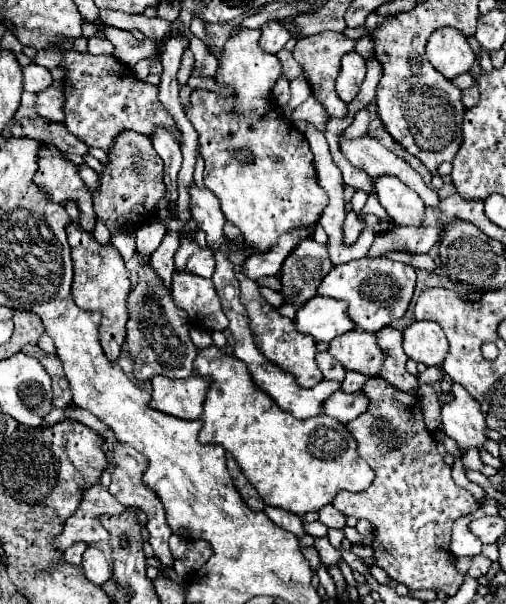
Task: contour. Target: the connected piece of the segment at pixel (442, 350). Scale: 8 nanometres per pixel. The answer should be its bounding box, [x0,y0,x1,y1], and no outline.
[404,321,448,365]

